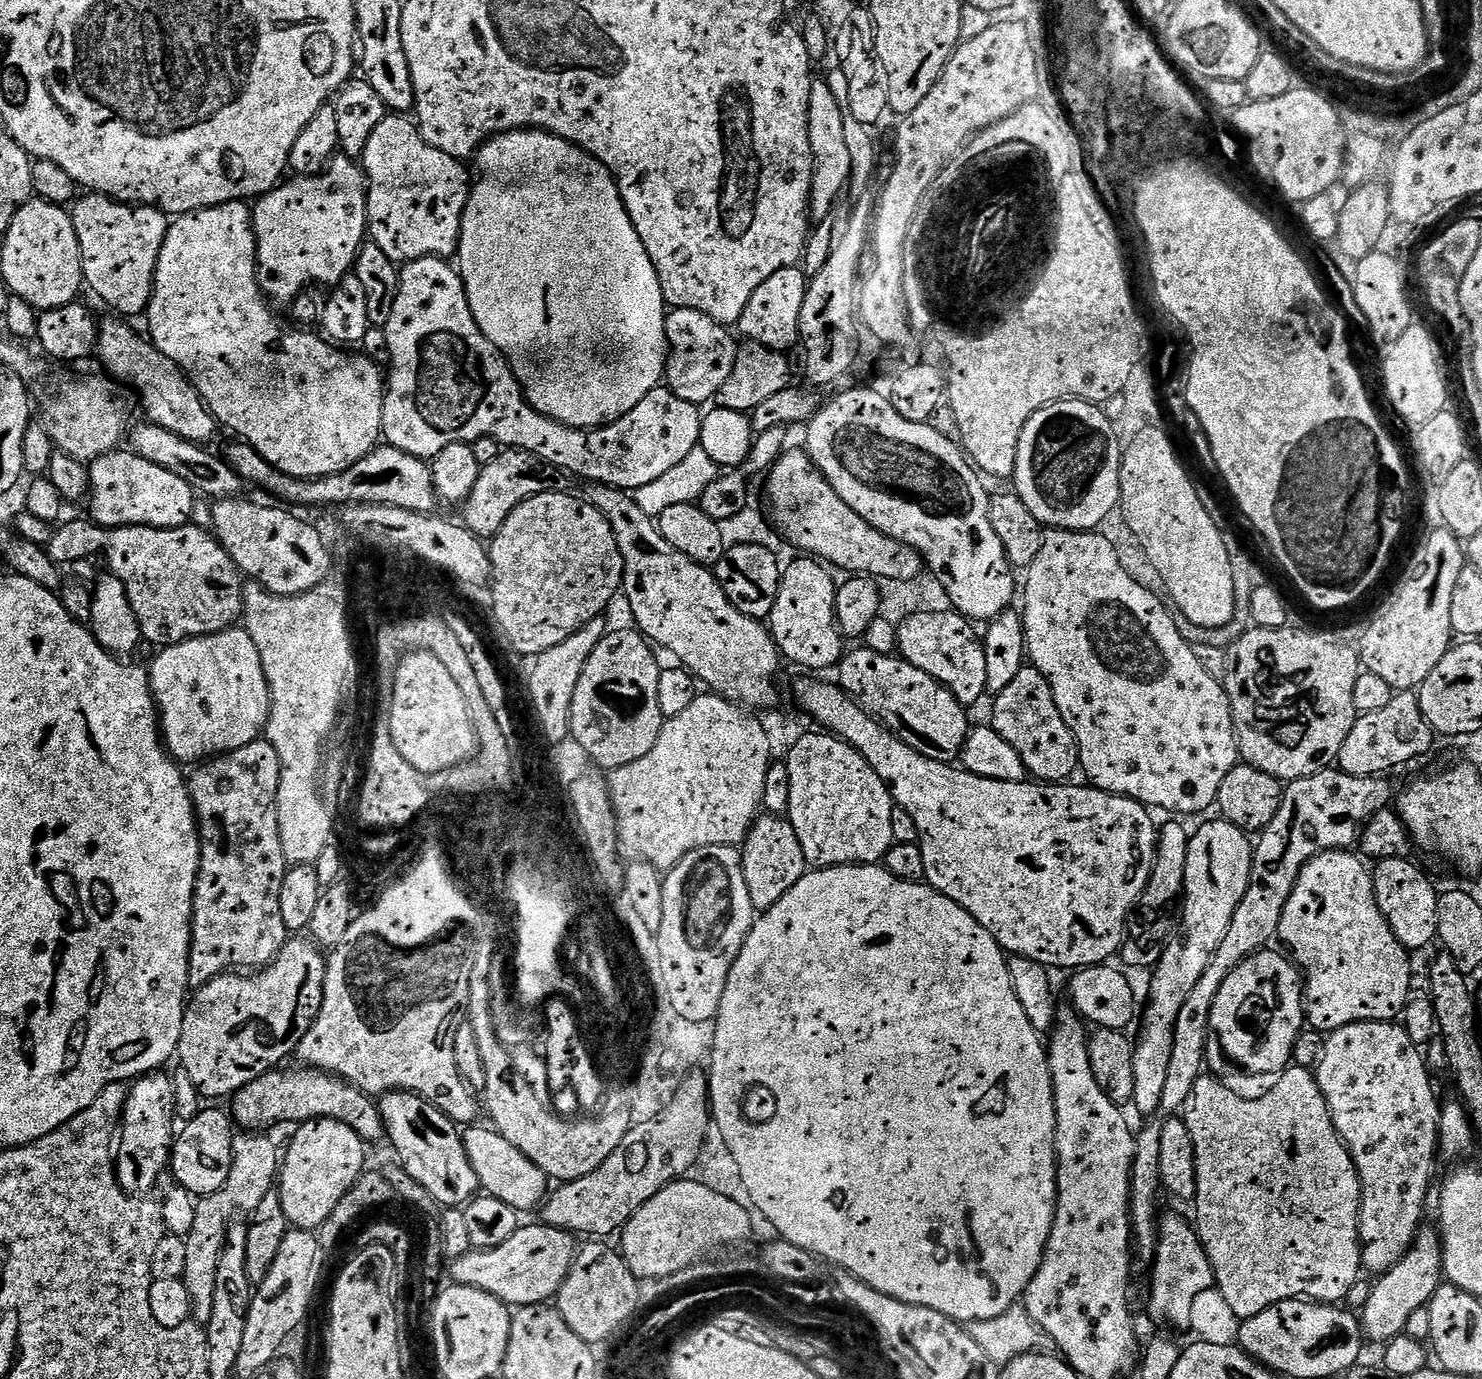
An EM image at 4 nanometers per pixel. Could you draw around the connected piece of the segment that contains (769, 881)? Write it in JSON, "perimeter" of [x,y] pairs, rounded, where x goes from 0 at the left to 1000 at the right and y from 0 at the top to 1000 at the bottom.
{"perimeter":[[[516,590],[507,595],[499,624],[503,645],[506,645],[506,654],[511,662],[520,660],[520,657],[522,657],[522,654],[536,643],[547,629],[541,619],[541,611],[538,611],[538,605],[536,605],[536,599],[528,591]]]}

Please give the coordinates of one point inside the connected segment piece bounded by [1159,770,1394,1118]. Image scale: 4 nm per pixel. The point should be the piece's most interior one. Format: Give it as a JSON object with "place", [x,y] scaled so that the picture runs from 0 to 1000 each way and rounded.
{"place":[891,590]}

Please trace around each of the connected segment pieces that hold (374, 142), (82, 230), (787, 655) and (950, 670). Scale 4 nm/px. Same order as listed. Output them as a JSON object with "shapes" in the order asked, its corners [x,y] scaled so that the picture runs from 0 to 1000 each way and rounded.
{"shapes":[[[[262,83],[259,85],[258,88],[255,88],[255,94],[252,94],[252,97],[250,97],[250,103],[247,103],[247,109],[244,114],[244,121],[246,127],[248,128],[248,167],[248,170],[250,172],[250,176],[256,179],[260,183],[260,187],[263,187],[268,193],[272,193],[276,189],[281,189],[282,187],[287,187],[288,186],[298,186],[305,187],[308,185],[310,178],[310,165],[312,164],[312,158],[313,153],[316,149],[316,141],[318,139],[318,133],[317,133],[317,125],[313,123],[314,120],[310,116],[304,115],[304,112],[298,112],[298,109],[293,109],[293,106],[290,106],[285,100],[283,94],[275,83]]],[[[67,141],[55,141],[47,156],[53,170],[57,207],[78,226],[76,227],[84,231],[96,230],[103,215],[104,196],[113,169],[114,157],[106,151],[82,148]]],[[[538,405],[534,410],[528,415],[526,419],[526,427],[525,428],[525,437],[522,437],[522,442],[518,446],[518,452],[524,470],[527,476],[532,479],[540,486],[548,486],[545,484],[561,484],[563,485],[567,479],[570,478],[571,472],[570,462],[564,452],[564,427],[565,421],[561,421],[560,416],[556,413],[557,410],[551,405]]],[[[647,444],[621,445],[606,453],[606,473],[609,479],[625,486],[644,503],[647,511],[655,512],[665,505],[665,471],[664,465],[657,456],[657,450]]]]}

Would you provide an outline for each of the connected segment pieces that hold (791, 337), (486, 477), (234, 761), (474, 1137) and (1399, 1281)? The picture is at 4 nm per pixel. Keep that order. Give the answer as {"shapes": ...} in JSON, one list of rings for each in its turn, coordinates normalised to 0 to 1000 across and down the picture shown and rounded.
{"shapes":[[[[540,193],[528,194],[520,199],[520,202],[517,202],[517,204],[514,204],[514,207],[511,207],[509,213],[506,213],[506,219],[503,219],[503,225],[501,225],[498,236],[498,241],[500,241],[499,243],[502,243],[503,247],[513,249],[528,256],[531,256],[532,252],[537,252],[540,246],[539,231],[545,206],[546,201]]],[[[340,326],[333,335],[326,337],[323,350],[320,350],[320,355],[312,366],[313,375],[312,379],[321,389],[331,390],[339,384],[339,379],[344,376],[344,373],[353,363],[360,361],[369,357],[383,357],[384,346],[380,339],[374,339],[371,335],[363,332],[357,328]]],[[[176,535],[136,553],[132,558],[126,566],[135,598],[135,630],[127,698],[130,718],[157,703],[175,703],[183,699],[196,681],[190,669],[190,640],[196,627],[190,616],[186,590],[188,544]]],[[[329,817],[324,817],[314,817],[312,823],[317,846],[320,846],[320,851],[323,851],[325,862],[329,867],[339,869],[341,875],[347,875],[352,880],[356,880],[358,876],[364,877],[370,867],[371,854],[365,847],[360,846],[360,843],[358,843],[358,840],[355,840],[350,831],[344,831],[344,828],[341,828],[337,821]]],[[[959,890],[955,899],[949,909],[937,922],[930,926],[924,935],[924,941],[919,950],[919,962],[924,972],[936,973],[945,968],[954,950],[964,948],[965,941],[970,936],[974,925],[974,904],[968,890]]]]}

